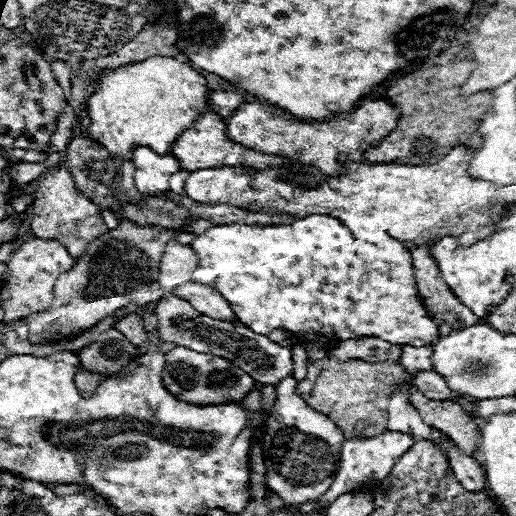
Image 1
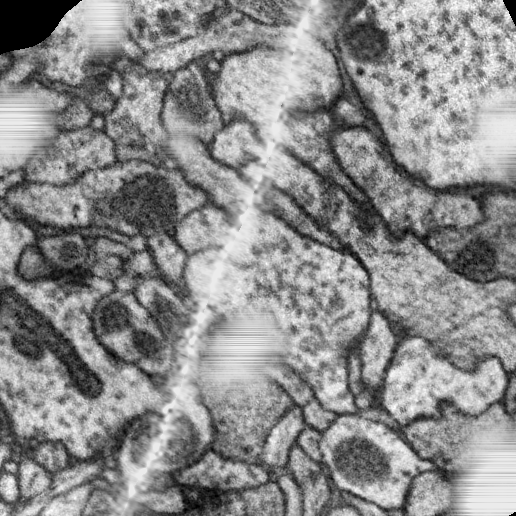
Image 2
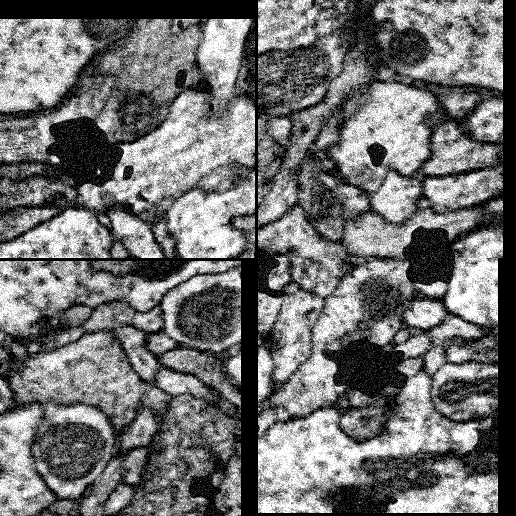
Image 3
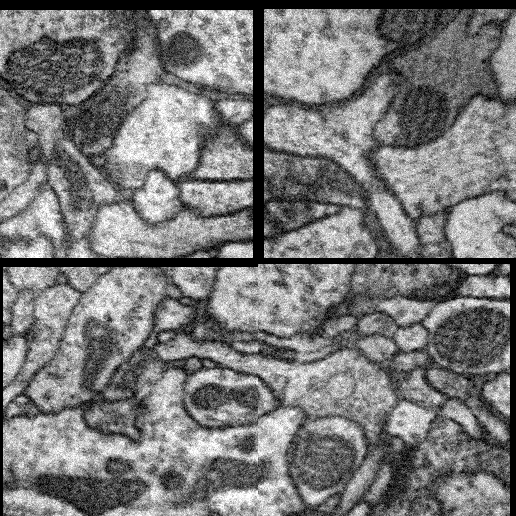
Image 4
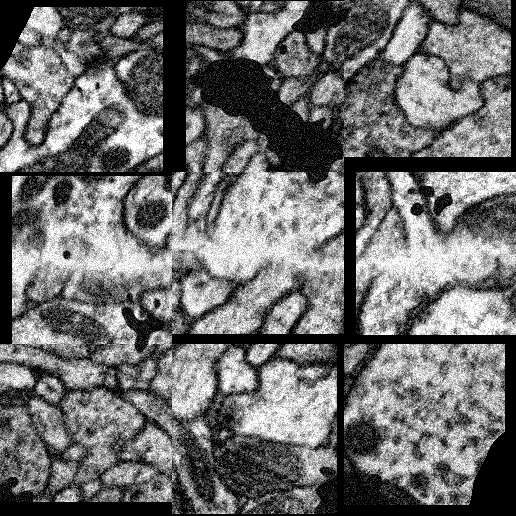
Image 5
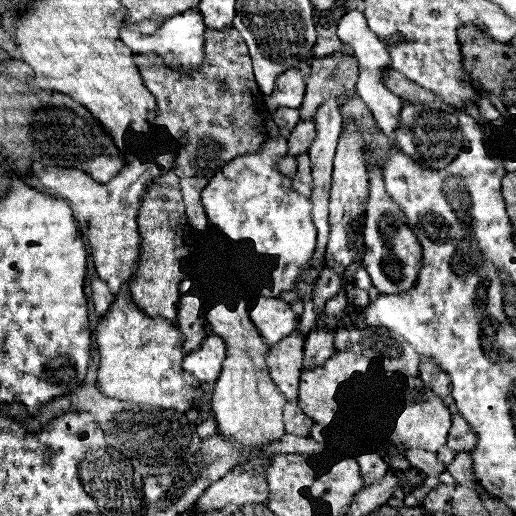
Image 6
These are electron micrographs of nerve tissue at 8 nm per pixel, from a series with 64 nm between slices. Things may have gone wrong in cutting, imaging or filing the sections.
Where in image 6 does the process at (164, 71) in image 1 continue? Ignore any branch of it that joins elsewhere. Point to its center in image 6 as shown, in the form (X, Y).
(140, 359)

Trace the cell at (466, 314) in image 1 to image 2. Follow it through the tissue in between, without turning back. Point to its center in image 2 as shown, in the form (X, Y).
(376, 347)

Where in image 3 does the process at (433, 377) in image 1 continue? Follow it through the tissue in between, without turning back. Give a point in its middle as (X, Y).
(157, 343)

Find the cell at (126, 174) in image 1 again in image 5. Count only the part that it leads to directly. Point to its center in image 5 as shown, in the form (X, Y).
(189, 445)

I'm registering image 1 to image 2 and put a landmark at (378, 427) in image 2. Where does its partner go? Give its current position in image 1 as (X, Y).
(472, 331)

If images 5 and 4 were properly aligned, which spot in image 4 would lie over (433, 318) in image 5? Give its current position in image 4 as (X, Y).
(323, 88)

